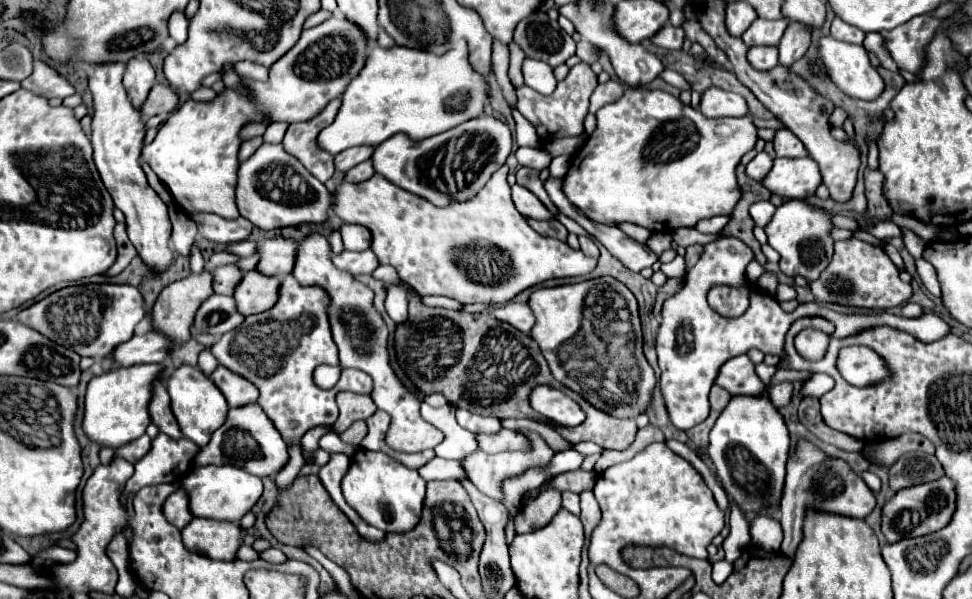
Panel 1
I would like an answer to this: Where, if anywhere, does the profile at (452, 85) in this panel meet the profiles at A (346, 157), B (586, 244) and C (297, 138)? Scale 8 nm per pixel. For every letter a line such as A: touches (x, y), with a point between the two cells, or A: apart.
A: touches (354, 146)
B: apart
C: touches (324, 128)

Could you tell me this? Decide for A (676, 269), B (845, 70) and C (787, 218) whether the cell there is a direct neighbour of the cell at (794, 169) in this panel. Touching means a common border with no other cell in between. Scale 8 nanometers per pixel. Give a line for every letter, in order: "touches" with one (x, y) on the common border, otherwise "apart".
A: apart
B: apart
C: touches (797, 199)

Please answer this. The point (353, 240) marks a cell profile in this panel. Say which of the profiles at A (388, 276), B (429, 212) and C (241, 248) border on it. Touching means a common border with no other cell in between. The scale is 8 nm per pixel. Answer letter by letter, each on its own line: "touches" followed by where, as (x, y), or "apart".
A: apart
B: touches (362, 226)
C: apart

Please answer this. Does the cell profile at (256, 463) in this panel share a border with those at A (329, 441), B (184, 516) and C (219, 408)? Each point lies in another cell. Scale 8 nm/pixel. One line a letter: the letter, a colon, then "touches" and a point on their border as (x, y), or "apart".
A: apart
B: apart
C: touches (216, 429)

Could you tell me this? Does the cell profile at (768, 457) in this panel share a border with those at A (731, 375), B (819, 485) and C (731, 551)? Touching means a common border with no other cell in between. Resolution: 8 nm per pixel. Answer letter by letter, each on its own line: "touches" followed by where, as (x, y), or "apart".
A: touches (750, 395)
B: touches (784, 478)
C: touches (741, 509)

